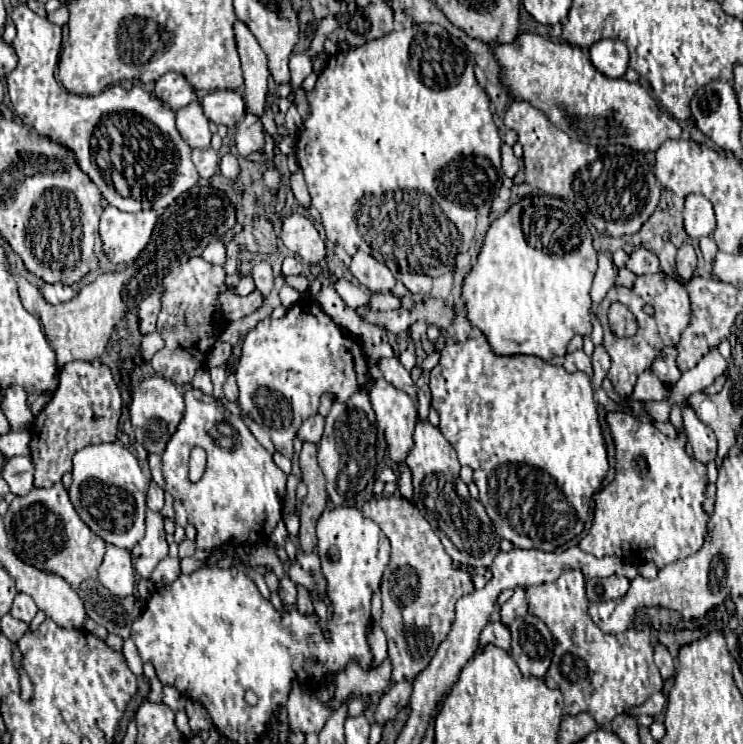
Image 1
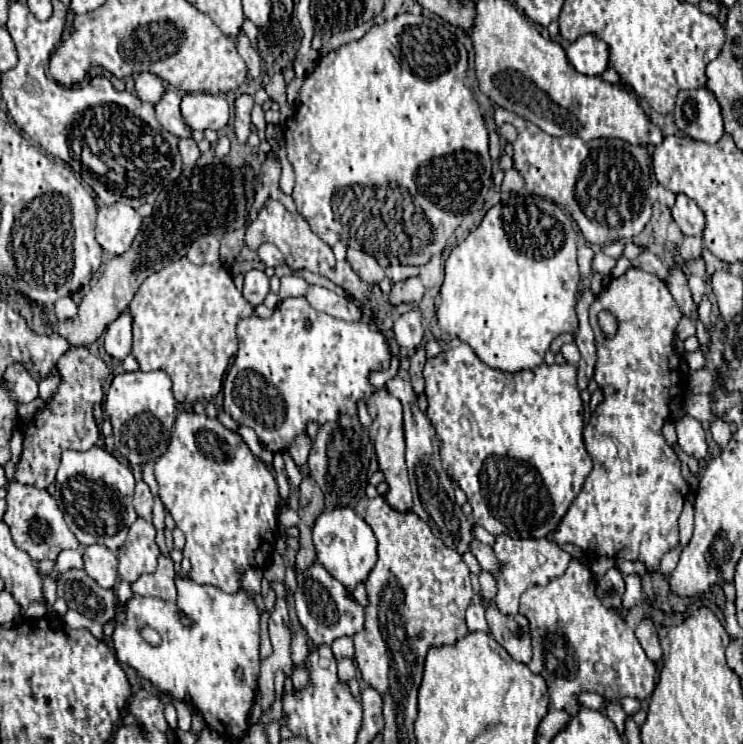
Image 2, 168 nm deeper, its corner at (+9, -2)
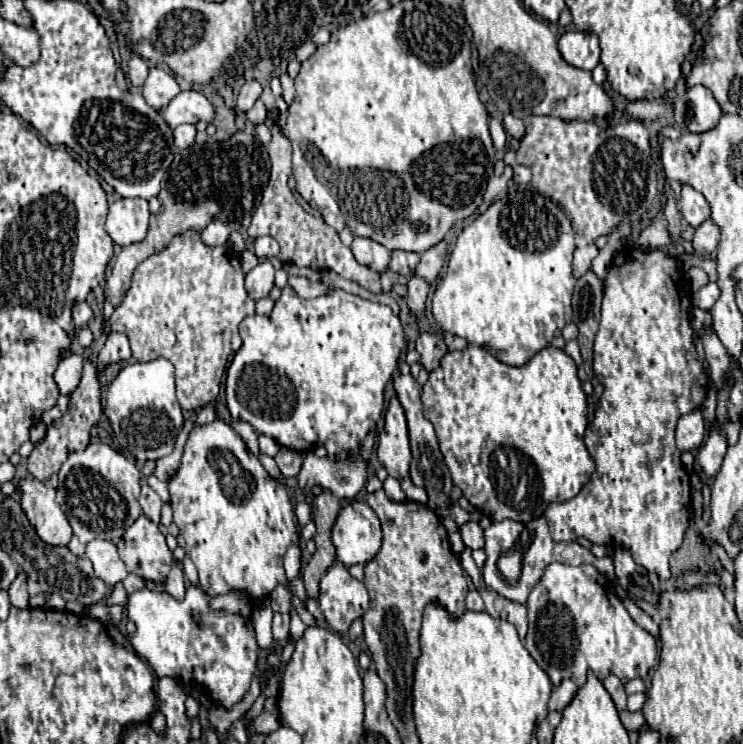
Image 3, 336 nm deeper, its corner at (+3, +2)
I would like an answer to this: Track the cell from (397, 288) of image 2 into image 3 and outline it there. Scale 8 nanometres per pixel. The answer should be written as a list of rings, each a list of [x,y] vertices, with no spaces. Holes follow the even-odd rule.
[[[440,241],[438,245],[426,249],[426,251],[420,255],[420,263],[418,263],[418,267],[416,267],[416,273],[422,275],[428,283],[432,283],[432,281],[438,277],[440,269],[442,269],[444,257],[446,257],[446,247],[448,247],[446,241]]]

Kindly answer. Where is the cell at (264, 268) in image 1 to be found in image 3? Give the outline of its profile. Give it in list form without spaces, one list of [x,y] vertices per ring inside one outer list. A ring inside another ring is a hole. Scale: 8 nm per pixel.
[[[262,261],[250,273],[246,273],[246,291],[254,301],[266,297],[272,287],[274,287],[274,267],[270,261]]]

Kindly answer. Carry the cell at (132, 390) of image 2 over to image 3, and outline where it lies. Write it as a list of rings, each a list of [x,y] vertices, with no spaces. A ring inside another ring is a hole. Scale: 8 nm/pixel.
[[[168,359],[126,365],[110,383],[104,413],[110,419],[118,445],[140,463],[172,453],[176,437],[184,425],[184,415],[174,391],[174,367]]]

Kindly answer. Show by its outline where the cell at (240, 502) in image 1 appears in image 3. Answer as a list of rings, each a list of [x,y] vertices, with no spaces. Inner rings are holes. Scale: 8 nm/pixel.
[[[216,419],[190,431],[180,467],[168,481],[168,489],[174,509],[174,523],[186,539],[184,551],[198,569],[198,585],[202,591],[210,597],[242,591],[250,601],[258,601],[268,597],[276,585],[288,585],[282,559],[290,545],[300,543],[290,497],[282,483],[268,477],[258,457],[248,451],[242,437],[228,423]]]

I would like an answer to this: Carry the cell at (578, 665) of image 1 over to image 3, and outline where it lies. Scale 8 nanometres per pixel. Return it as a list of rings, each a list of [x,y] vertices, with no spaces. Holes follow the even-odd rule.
[[[550,563],[528,597],[528,633],[522,639],[528,653],[534,661],[548,673],[554,685],[560,685],[562,679],[572,679],[578,687],[586,683],[586,669],[592,669],[600,681],[606,675],[614,673],[622,679],[622,683],[640,677],[646,679],[648,671],[658,663],[658,647],[656,639],[644,631],[634,619],[628,615],[626,607],[618,599],[614,590],[608,589],[608,579],[602,577],[596,567],[580,565],[572,567],[566,563]]]

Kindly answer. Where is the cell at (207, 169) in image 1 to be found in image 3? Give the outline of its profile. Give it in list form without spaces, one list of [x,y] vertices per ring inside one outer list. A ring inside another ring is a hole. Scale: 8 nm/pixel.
[[[180,125],[174,129],[174,145],[180,149],[186,149],[194,143],[194,135],[196,135],[194,125]]]

